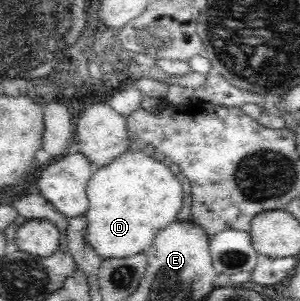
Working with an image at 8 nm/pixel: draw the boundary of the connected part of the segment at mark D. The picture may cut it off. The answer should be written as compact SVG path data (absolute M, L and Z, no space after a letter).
M129 150L94 171L88 182L88 243L104 259L128 258L148 250L156 232L178 220L187 192L185 180L170 170L167 161L156 160L141 150Z

